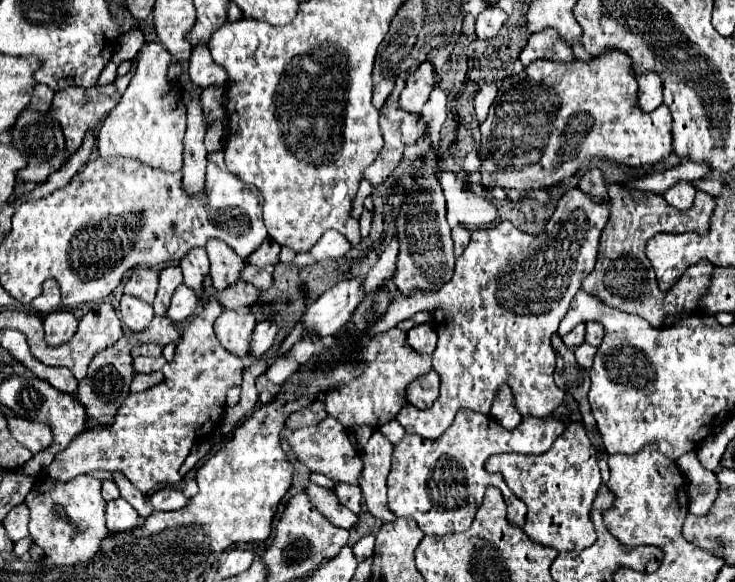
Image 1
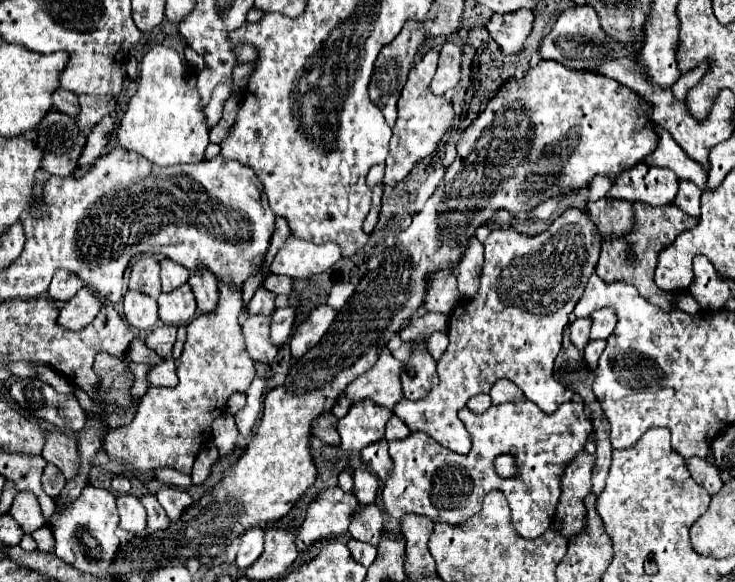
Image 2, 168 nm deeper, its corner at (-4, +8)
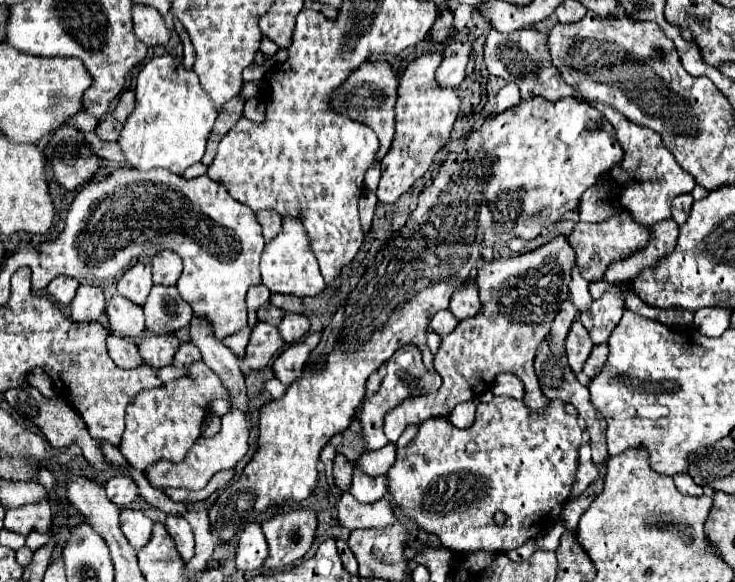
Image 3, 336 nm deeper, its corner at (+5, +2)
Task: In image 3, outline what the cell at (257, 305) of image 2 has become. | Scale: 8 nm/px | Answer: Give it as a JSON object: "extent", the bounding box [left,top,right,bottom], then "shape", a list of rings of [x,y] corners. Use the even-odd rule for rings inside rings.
{"extent":[256,303,284,325],"shape":[[[268,303],[268,305],[262,305],[256,311],[256,317],[258,317],[258,321],[266,321],[266,323],[272,323],[272,325],[278,325],[280,319],[284,317],[284,313],[278,307],[274,307],[272,303]]]}

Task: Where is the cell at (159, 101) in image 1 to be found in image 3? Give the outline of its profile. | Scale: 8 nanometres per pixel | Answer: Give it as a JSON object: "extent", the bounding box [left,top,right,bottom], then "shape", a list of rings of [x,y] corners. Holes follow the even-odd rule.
{"extent":[118,55,216,175],"shape":[[[170,55],[152,57],[138,73],[136,105],[124,123],[118,145],[126,163],[134,169],[150,171],[154,167],[164,167],[182,175],[190,165],[202,159],[216,115],[194,71],[186,71],[182,63]]]}

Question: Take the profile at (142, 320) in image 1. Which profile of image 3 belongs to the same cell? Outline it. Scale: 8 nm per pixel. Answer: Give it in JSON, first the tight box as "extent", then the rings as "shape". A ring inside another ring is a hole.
{"extent":[106,295,144,337],"shape":[[[114,295],[106,307],[110,329],[120,337],[138,337],[144,333],[144,309],[122,295]]]}

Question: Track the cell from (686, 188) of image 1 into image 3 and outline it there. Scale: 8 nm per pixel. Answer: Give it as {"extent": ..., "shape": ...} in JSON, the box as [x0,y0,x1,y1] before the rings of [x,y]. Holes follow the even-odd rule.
{"extent":[672,193,694,225],"shape":[[[688,193],[688,195],[680,195],[680,197],[676,197],[676,199],[672,201],[672,219],[674,219],[678,225],[682,225],[684,221],[688,221],[692,203],[694,203],[694,199],[692,199],[690,193]]]}

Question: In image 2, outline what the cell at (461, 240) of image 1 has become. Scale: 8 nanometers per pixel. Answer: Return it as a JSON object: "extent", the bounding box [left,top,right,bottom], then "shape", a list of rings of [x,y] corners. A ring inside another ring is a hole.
{"extent":[457,237,483,299],"shape":[[[473,237],[469,239],[469,247],[457,267],[457,287],[459,287],[461,299],[469,299],[477,295],[481,265],[483,265],[483,245],[479,243],[479,239]]]}

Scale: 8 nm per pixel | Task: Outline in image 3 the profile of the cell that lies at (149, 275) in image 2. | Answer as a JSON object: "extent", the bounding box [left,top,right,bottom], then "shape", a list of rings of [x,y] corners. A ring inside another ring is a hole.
{"extent":[118,263,152,305],"shape":[[[136,263],[118,281],[118,293],[138,305],[146,303],[150,289],[152,289],[150,263]]]}

